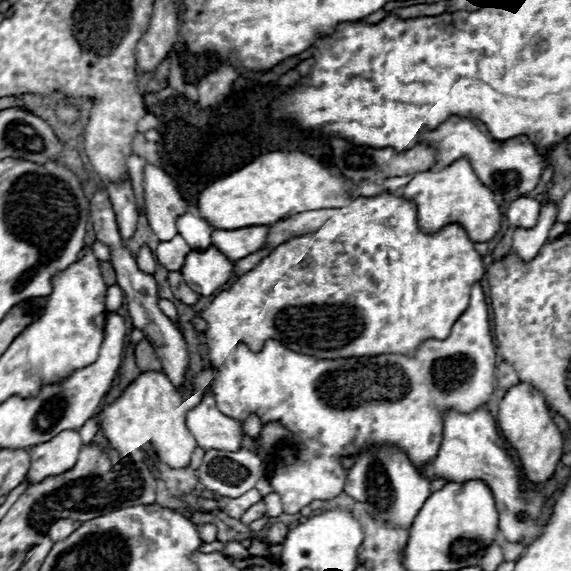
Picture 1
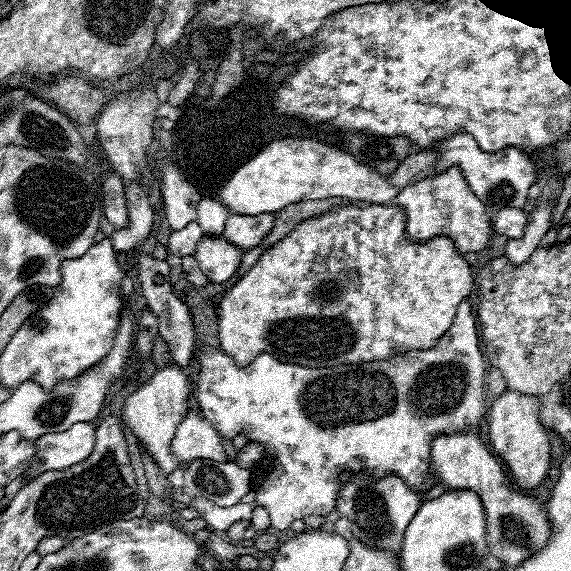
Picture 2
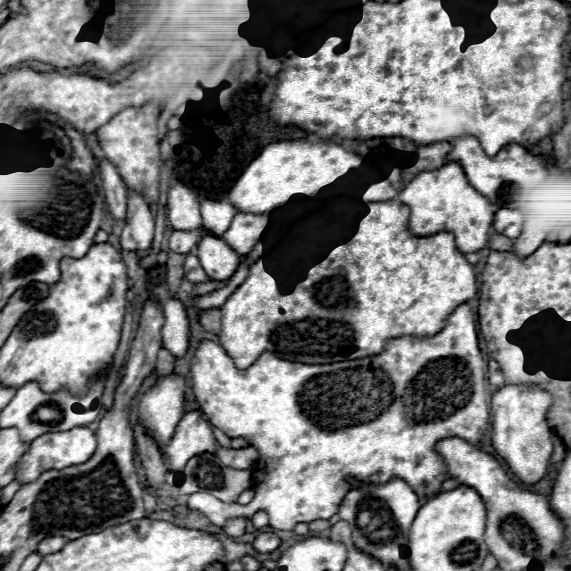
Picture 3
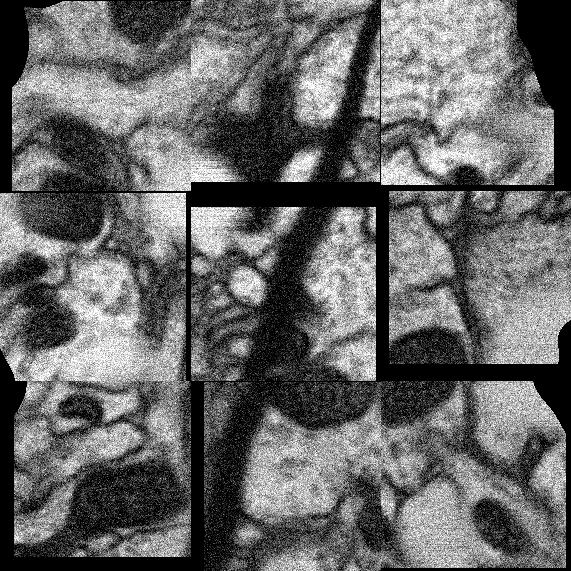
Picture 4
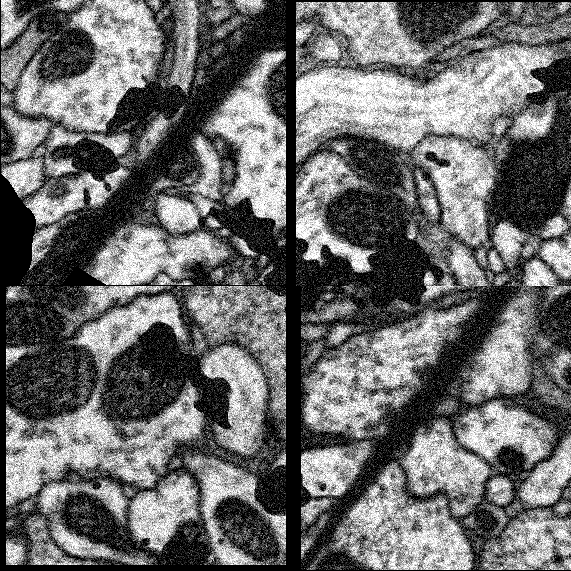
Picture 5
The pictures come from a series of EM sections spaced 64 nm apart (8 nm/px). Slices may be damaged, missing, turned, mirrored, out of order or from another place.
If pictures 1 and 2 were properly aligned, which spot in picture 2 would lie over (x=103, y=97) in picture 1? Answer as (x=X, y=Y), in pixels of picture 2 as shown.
(x=115, y=84)

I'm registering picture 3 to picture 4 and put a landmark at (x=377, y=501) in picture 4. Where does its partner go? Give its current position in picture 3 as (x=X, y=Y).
(x=378, y=504)

